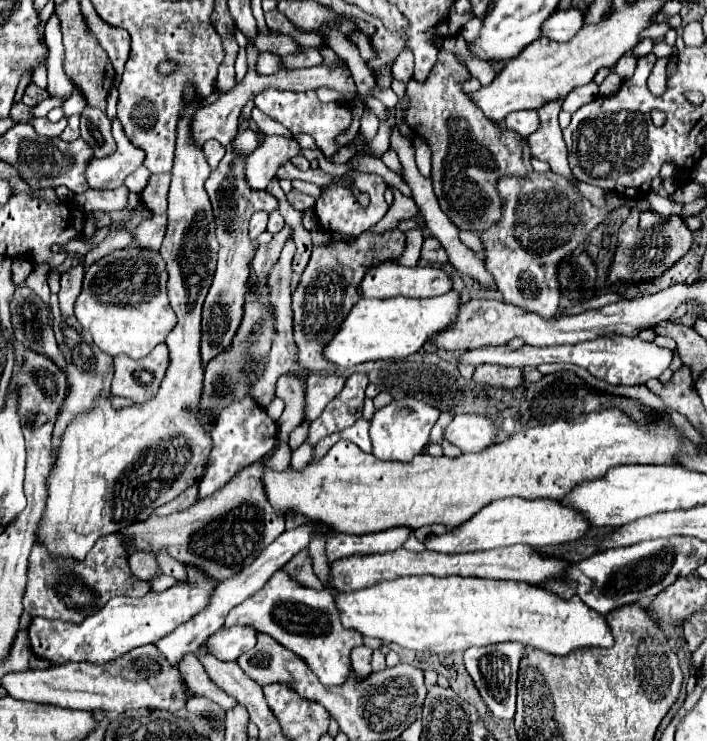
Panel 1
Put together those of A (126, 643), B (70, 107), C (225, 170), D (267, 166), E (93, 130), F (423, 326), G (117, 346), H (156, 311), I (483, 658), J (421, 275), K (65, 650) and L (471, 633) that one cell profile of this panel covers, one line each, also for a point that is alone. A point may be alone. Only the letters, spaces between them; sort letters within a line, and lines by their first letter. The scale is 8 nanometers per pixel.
A K
B
C
D
E
F
G H
I
J
L

